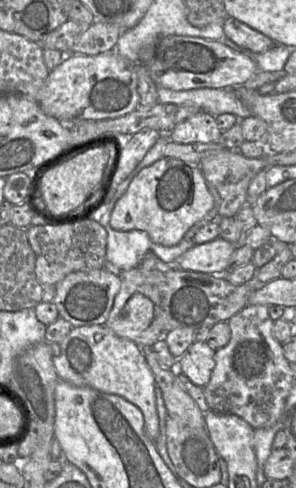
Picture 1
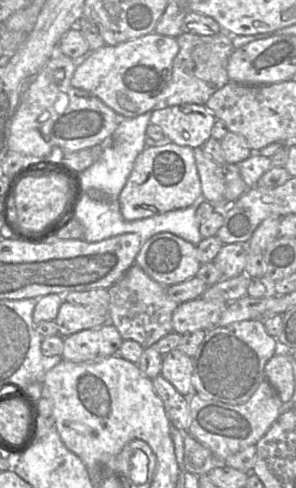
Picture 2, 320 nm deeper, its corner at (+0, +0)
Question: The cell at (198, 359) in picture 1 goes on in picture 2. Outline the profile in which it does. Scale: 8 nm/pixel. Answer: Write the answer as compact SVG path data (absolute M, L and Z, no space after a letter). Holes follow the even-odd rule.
M175 348L163 356L161 375L184 396L191 396L196 392L192 374L192 358L182 351Z

